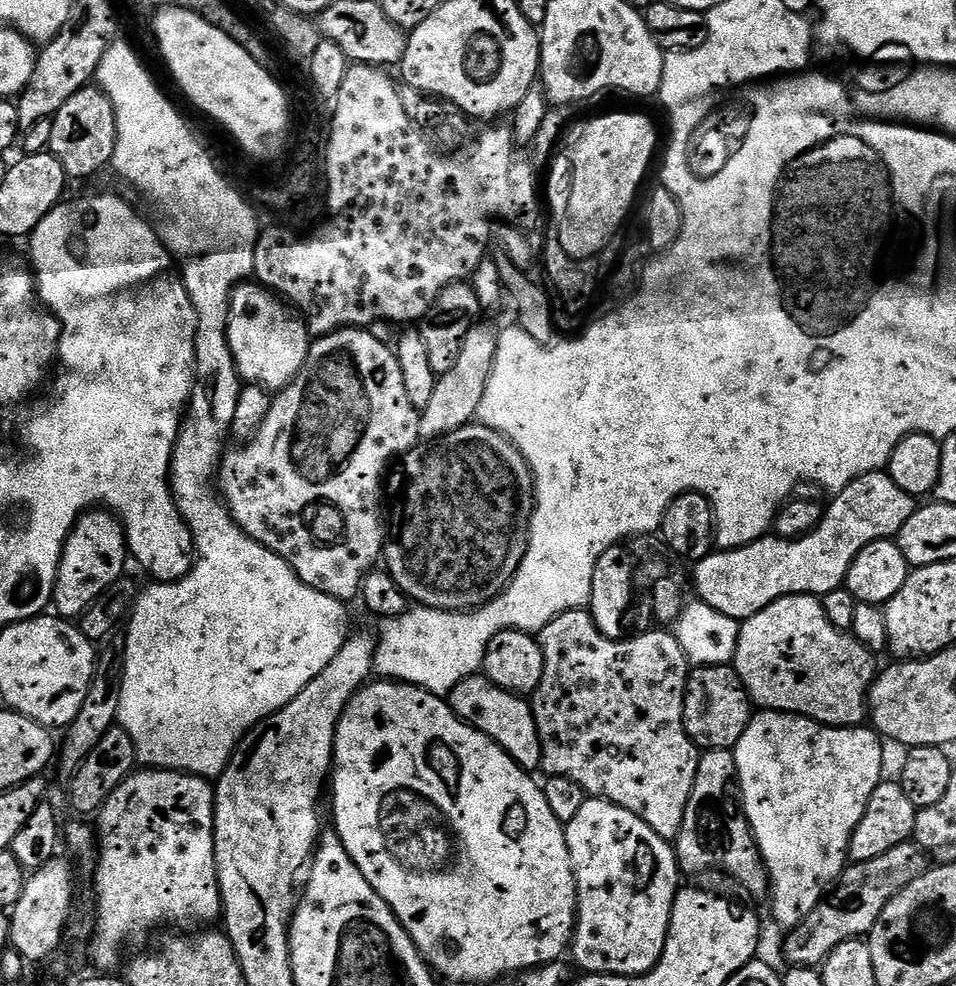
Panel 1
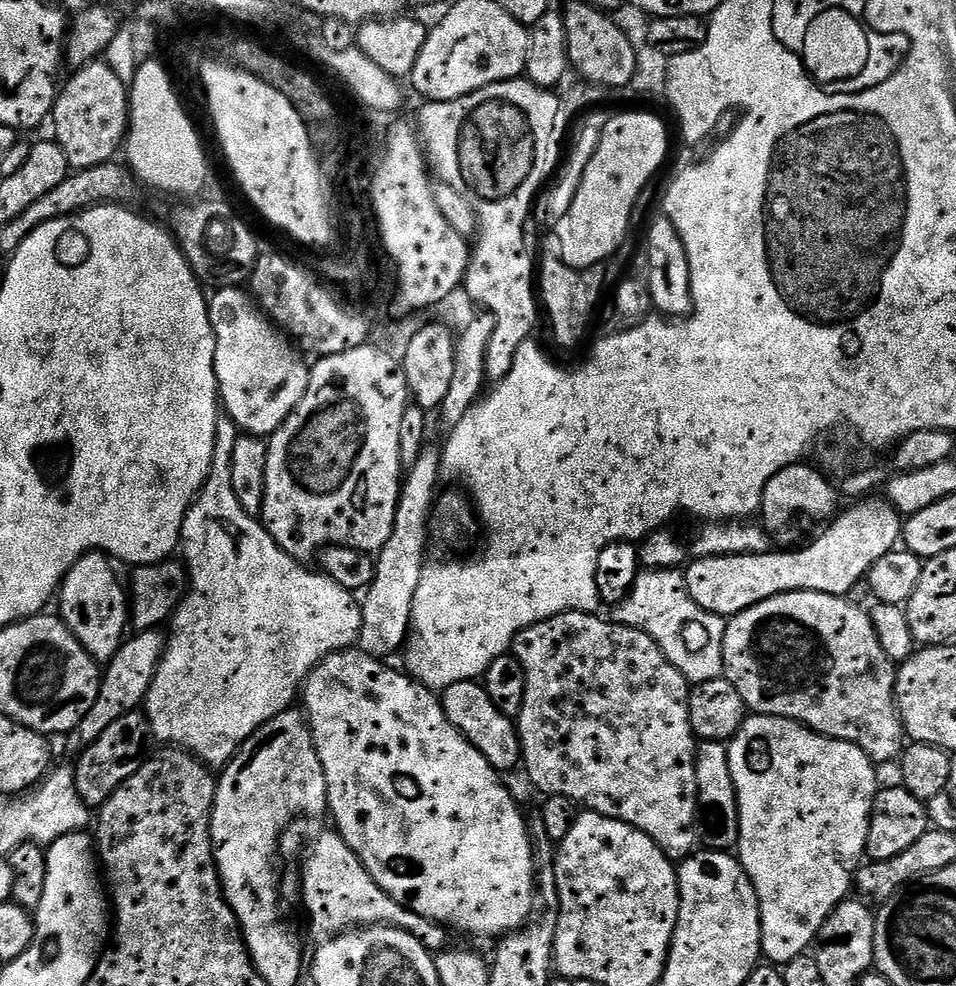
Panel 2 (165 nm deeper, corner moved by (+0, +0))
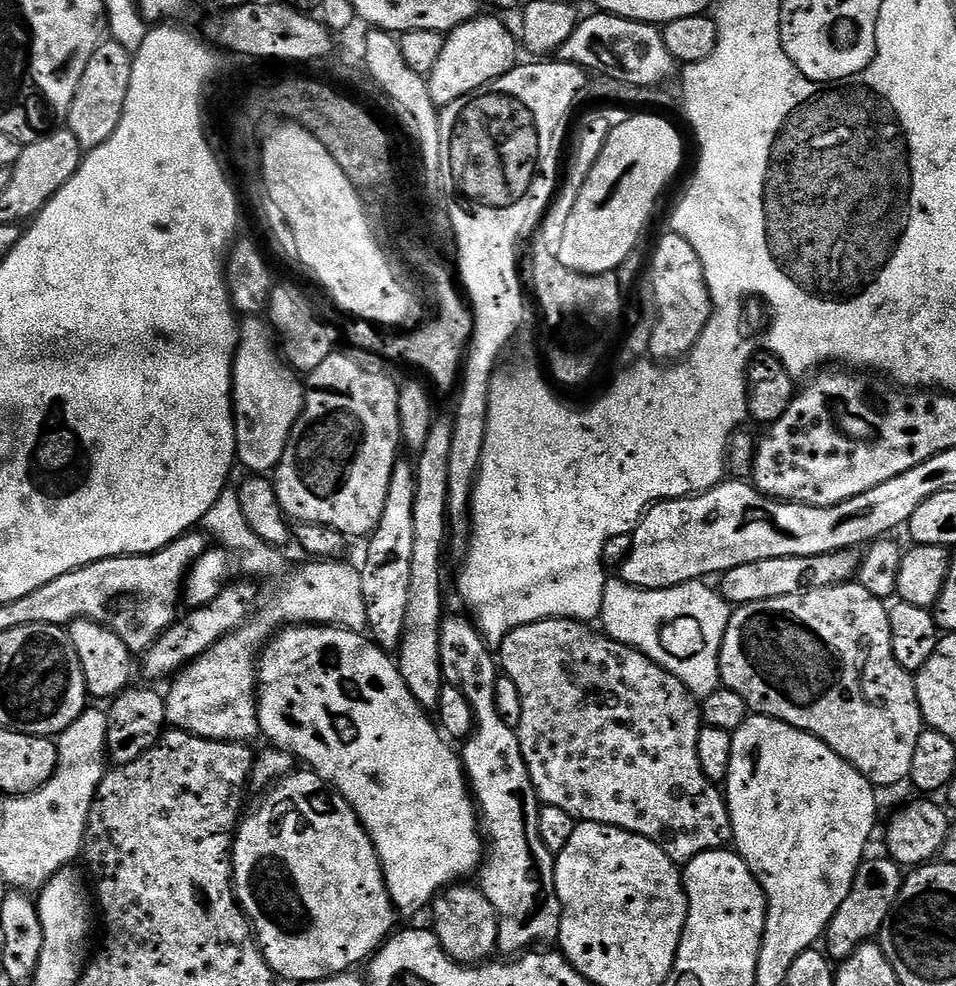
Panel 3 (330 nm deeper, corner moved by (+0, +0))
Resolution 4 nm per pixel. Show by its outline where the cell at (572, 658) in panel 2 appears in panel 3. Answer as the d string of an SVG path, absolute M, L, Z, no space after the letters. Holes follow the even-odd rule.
M539 620L526 626L518 626L506 634L506 638L498 645L498 664L503 675L518 686L518 694L522 698L522 718L518 735L522 758L526 762L526 770L530 774L530 782L536 791L536 798L541 805L558 806L558 810L566 810L578 822L598 822L621 828L627 832L638 834L662 849L677 866L683 866L703 852L715 852L725 847L724 843L732 840L732 819L728 813L728 801L725 793L720 792L713 781L706 778L702 766L698 762L698 734L702 727L702 717L697 697L689 692L687 686L674 674L670 674L662 666L658 666L646 654L634 650L599 631L591 632L587 623L579 620Z

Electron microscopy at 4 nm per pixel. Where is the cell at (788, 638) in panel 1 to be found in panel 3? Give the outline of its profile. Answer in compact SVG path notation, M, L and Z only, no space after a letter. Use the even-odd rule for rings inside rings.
M859 582L835 584L825 588L809 588L797 592L795 596L770 598L753 604L739 605L732 613L722 642L720 678L723 687L734 690L734 694L742 694L742 698L753 713L781 720L791 728L809 732L814 738L830 746L834 754L838 754L846 762L853 764L877 789L883 790L883 788L890 787L891 784L905 783L908 780L910 761L914 758L914 746L918 743L920 733L926 728L918 706L916 681L913 673L898 666L898 658L894 658L894 650L890 646L890 618L885 601L874 598L874 594L869 594Z

